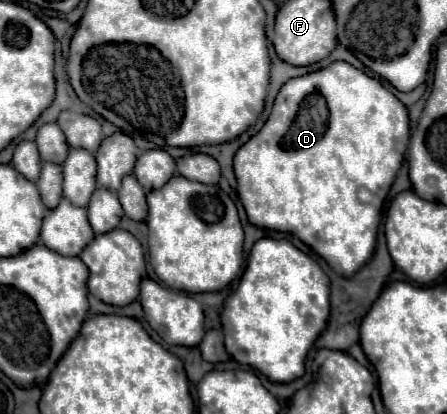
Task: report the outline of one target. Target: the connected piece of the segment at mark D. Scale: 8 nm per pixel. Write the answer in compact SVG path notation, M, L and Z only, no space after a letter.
M336 61L326 69L286 81L264 127L234 157L238 197L248 221L262 229L298 237L326 259L338 275L354 275L374 253L380 213L402 165L408 139L410 123L406 107L380 81L346 61Z

